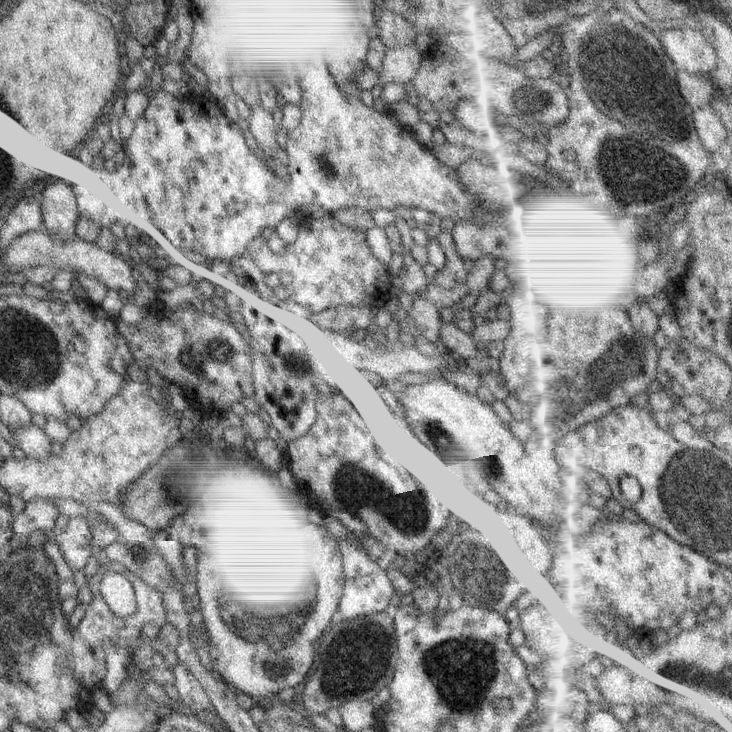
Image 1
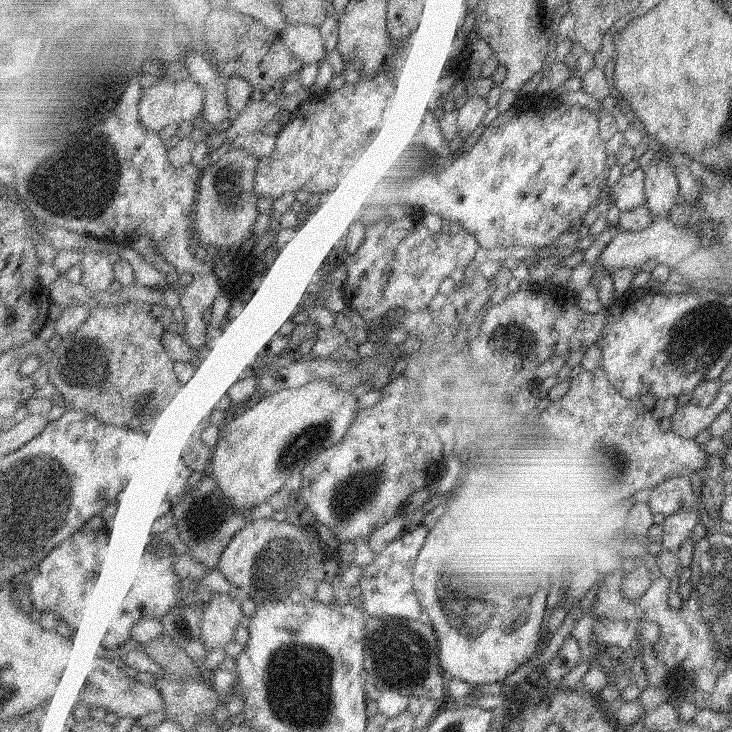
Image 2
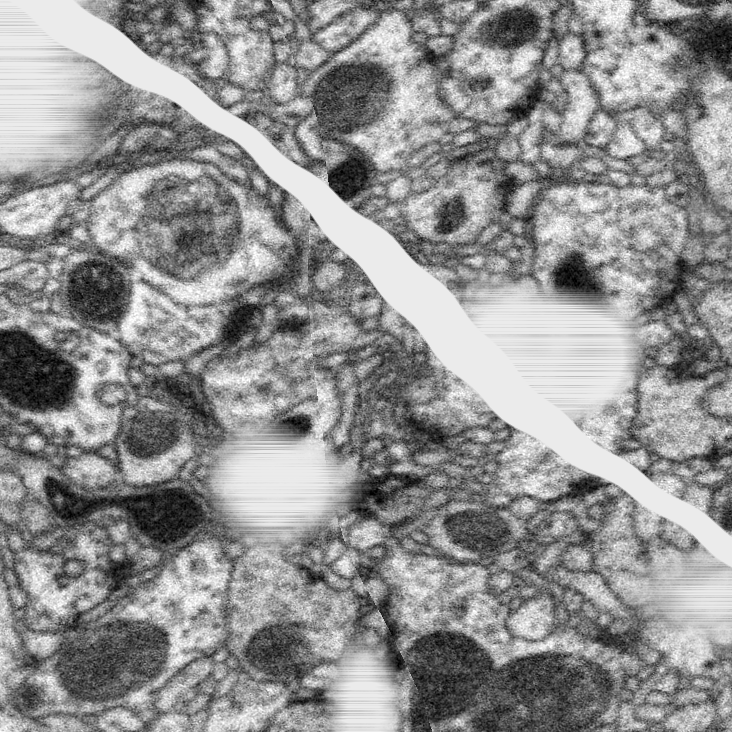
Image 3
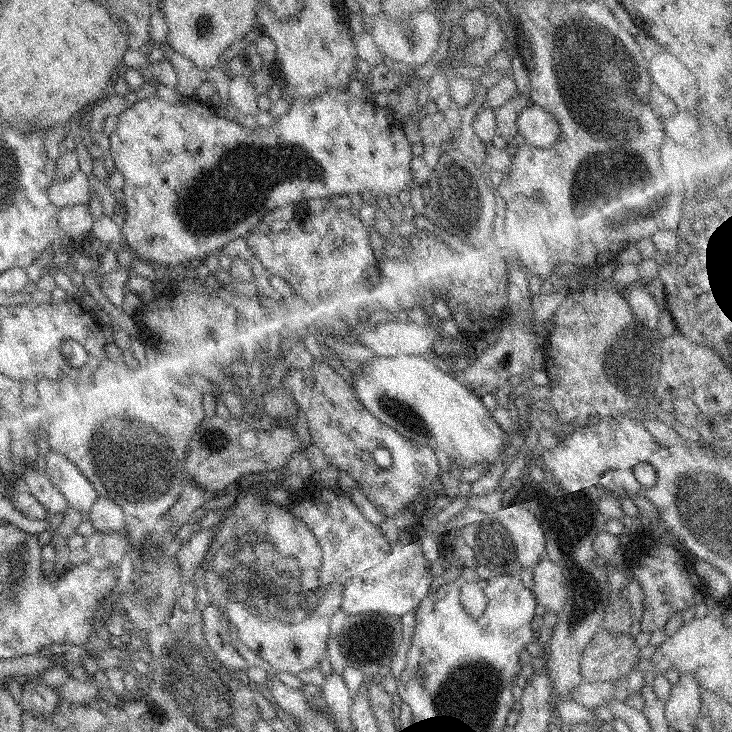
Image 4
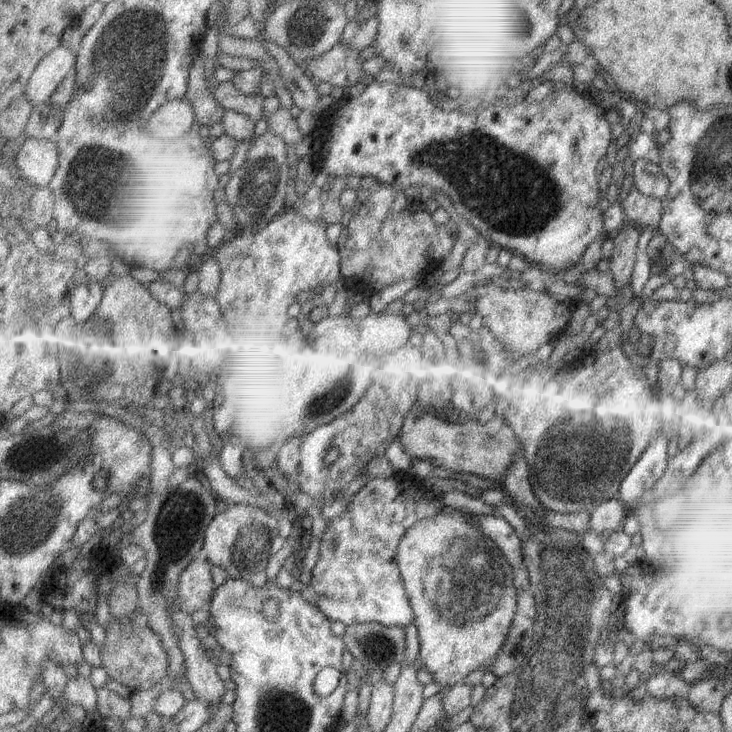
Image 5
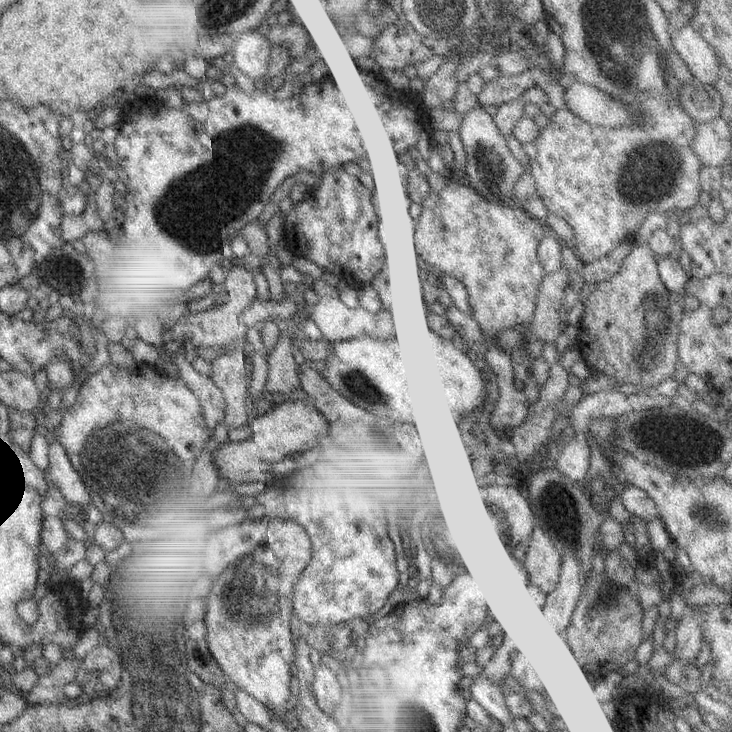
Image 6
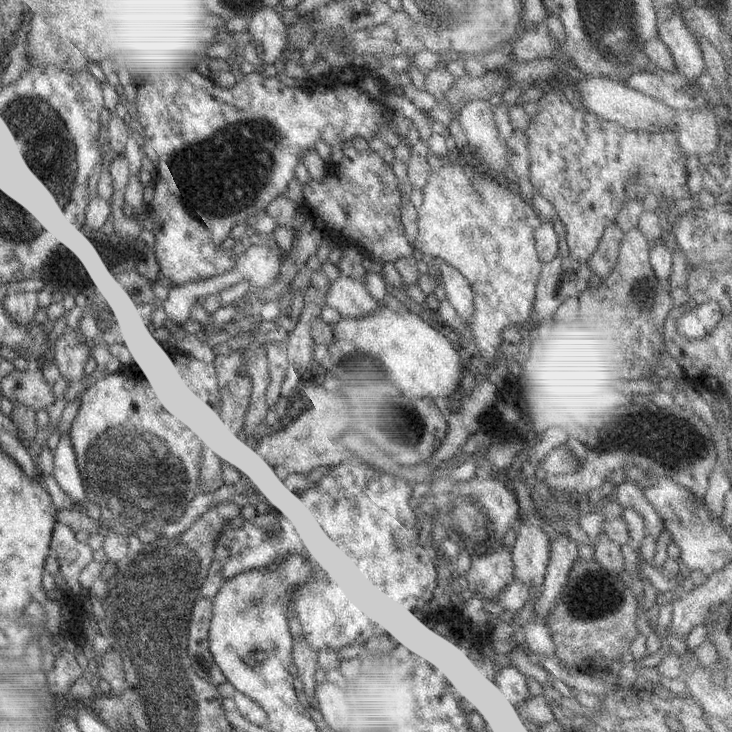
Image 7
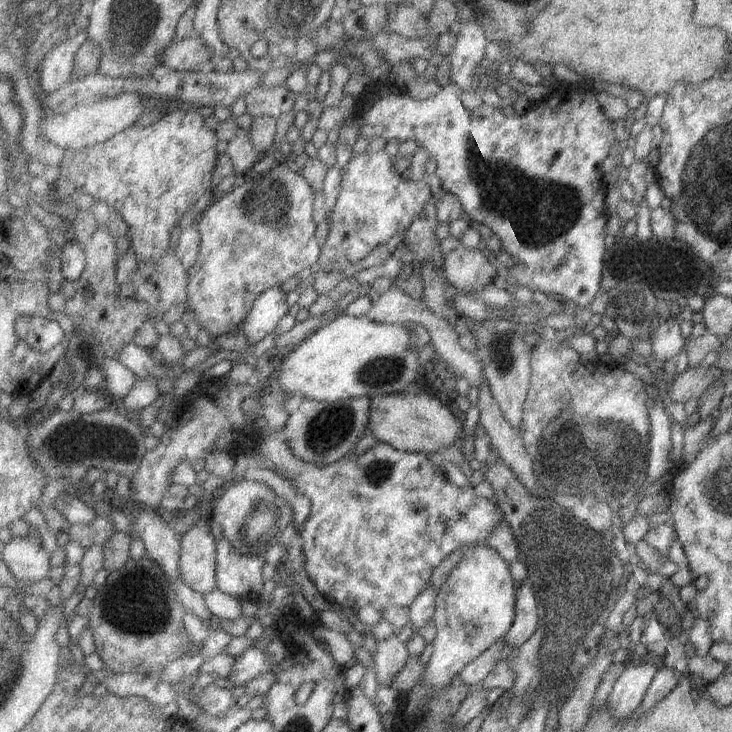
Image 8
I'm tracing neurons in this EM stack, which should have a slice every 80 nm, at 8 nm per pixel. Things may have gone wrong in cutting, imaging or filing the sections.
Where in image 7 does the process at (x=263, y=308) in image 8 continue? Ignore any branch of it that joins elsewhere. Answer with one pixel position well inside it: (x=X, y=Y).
(x=457, y=293)

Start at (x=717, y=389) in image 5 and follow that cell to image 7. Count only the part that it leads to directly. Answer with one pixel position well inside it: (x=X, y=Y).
(x=30, y=387)

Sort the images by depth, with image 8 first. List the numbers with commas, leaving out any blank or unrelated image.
8, 7, 6, 5, 4, 3, 2, 1

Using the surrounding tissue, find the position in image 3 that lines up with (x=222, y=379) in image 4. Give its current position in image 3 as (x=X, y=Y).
(x=407, y=202)

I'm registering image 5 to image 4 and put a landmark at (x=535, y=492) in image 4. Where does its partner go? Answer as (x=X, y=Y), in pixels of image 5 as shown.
(x=179, y=490)

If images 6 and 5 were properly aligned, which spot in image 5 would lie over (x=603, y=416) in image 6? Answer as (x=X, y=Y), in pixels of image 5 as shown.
(x=132, y=431)

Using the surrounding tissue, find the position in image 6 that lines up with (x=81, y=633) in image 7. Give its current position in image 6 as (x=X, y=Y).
(x=73, y=630)

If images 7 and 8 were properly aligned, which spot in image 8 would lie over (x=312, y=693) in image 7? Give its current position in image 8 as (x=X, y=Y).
(x=409, y=660)

